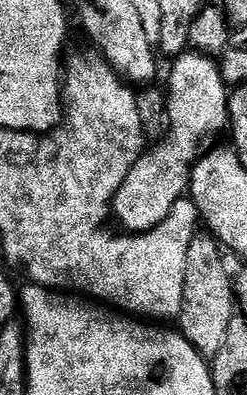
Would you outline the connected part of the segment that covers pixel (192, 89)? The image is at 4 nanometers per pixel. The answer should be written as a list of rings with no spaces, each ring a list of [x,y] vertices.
[[[186,51],[172,58],[170,65],[167,96],[171,127],[161,141],[150,144],[138,157],[113,200],[112,216],[115,221],[117,217],[125,233],[146,233],[171,215],[171,207],[182,201],[190,188],[190,173],[206,148],[205,141],[224,129],[226,132],[231,125],[231,89],[214,58]]]

